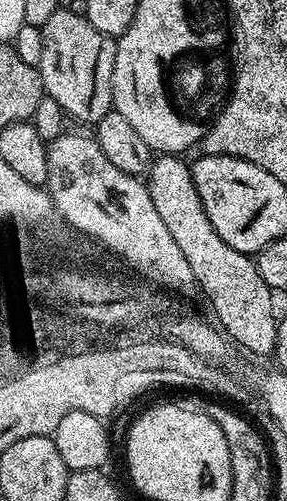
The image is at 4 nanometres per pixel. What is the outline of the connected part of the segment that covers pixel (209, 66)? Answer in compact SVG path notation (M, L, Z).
M218 42L208 47L187 47L187 51L175 51L167 63L163 63L163 71L159 71L159 87L163 87L163 103L171 107L171 115L179 119L179 123L191 123L191 127L199 127L204 135L223 112L223 104L227 102L228 91L233 82L229 74L229 59L223 56L222 46Z

